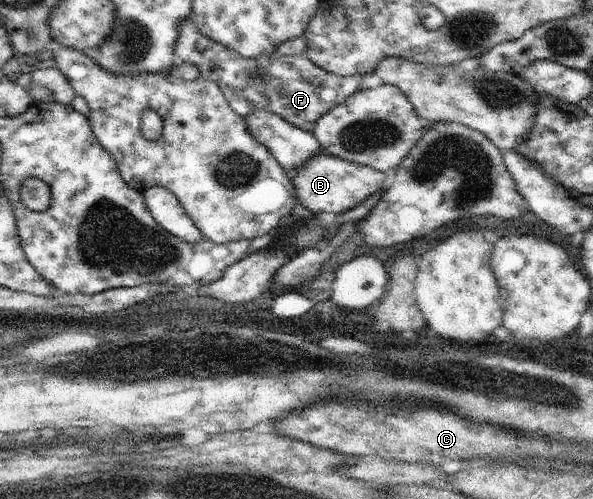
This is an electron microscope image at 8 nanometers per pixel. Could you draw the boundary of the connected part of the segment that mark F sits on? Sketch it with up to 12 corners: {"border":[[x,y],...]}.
{"border":[[185,19],[175,53],[239,116],[304,131],[361,91],[301,55],[242,57]]}

